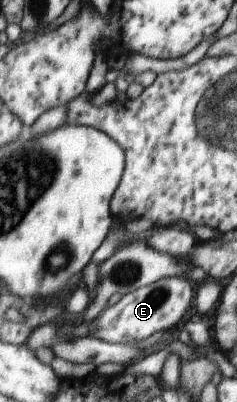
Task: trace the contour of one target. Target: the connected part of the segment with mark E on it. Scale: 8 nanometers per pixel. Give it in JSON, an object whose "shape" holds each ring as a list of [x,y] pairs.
{"shape":[[[178,276],[165,277],[162,281],[145,285],[143,288],[123,295],[115,305],[107,305],[88,323],[87,337],[113,344],[141,343],[141,339],[153,335],[155,331],[175,327],[175,323],[189,309],[191,299],[193,299],[193,287],[189,279],[185,281]]]}

